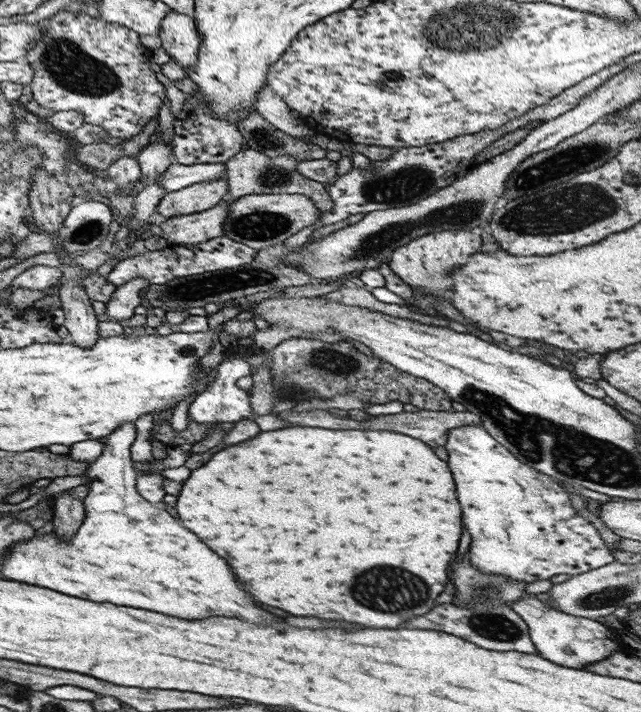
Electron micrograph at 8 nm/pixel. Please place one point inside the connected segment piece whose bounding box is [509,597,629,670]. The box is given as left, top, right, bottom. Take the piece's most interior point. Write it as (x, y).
(571, 642)

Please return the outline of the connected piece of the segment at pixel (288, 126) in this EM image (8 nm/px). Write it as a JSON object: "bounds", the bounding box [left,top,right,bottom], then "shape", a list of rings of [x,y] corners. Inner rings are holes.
{"bounds":[255,85,317,141],"shape":[[[267,85],[255,94],[255,110],[269,124],[300,141],[317,133],[307,124],[293,119],[287,105]]]}

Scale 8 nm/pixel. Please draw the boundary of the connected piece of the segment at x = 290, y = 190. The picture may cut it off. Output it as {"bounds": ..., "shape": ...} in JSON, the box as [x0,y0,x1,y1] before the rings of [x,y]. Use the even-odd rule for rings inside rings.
{"bounds":[223,149,333,212],"shape":[[[244,149],[237,152],[223,162],[225,165],[225,182],[228,185],[226,198],[228,200],[237,200],[237,198],[245,197],[251,194],[303,194],[309,197],[315,207],[320,212],[327,212],[333,208],[333,201],[328,196],[326,188],[319,182],[303,178],[301,174],[297,174],[297,160],[291,158],[289,154],[285,156],[275,156],[275,158],[267,158],[261,152],[255,150]]]}

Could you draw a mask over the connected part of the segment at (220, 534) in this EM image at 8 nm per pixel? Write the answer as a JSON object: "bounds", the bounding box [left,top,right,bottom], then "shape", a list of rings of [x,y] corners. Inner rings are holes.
{"bounds":[175,428,461,628],"shape":[[[281,428],[271,432],[259,432],[255,438],[233,444],[215,452],[207,466],[199,466],[183,482],[177,494],[175,512],[181,524],[197,534],[217,556],[221,556],[235,574],[235,580],[247,588],[255,602],[279,608],[291,616],[313,616],[319,620],[343,620],[369,628],[401,628],[410,617],[421,616],[435,606],[435,598],[443,592],[447,583],[447,564],[457,552],[461,538],[461,514],[455,500],[451,472],[445,462],[433,456],[423,442],[385,430],[325,430],[325,428]]]}

